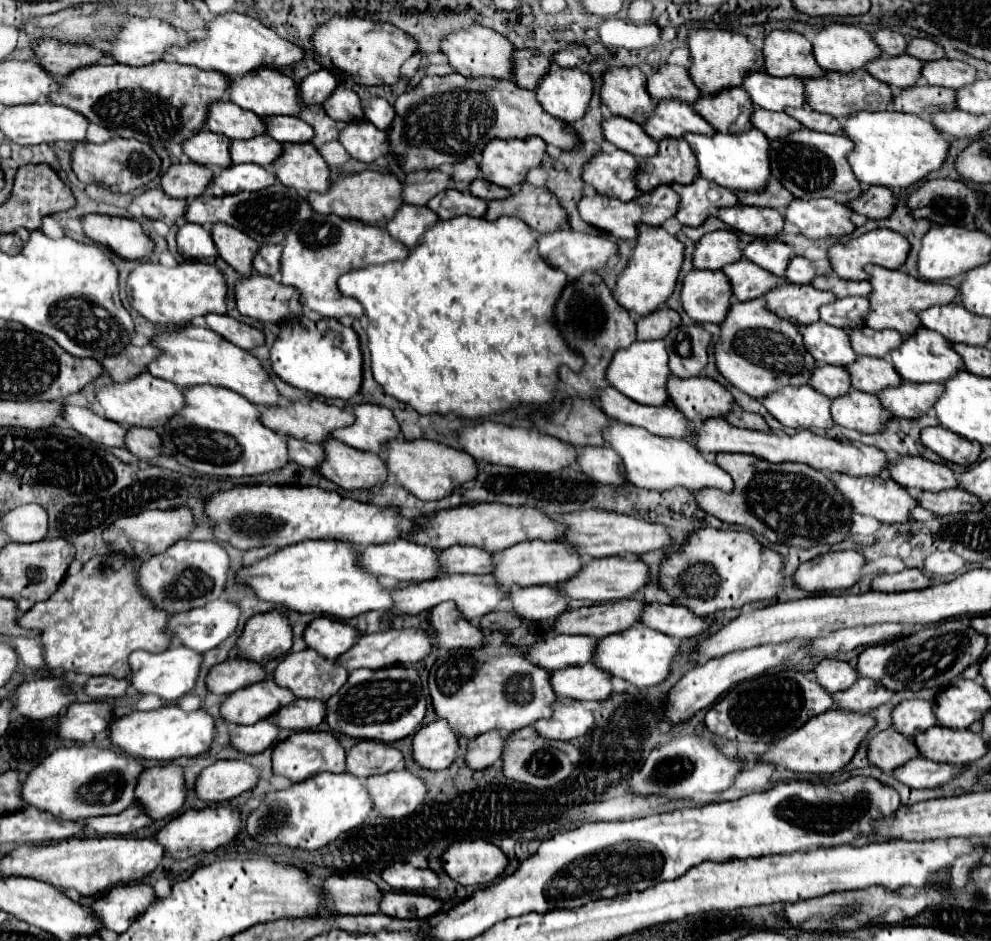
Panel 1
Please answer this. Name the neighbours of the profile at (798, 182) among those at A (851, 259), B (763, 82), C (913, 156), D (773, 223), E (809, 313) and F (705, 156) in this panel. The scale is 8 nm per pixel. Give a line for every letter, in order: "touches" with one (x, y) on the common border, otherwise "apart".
A: apart
B: apart
C: touches (848, 162)
D: apart
E: apart
F: touches (768, 158)

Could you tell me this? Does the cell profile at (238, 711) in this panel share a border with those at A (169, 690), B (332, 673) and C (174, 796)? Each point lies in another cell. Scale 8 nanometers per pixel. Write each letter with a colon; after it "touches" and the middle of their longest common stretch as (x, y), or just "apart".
A: apart
B: touches (283, 686)
C: apart

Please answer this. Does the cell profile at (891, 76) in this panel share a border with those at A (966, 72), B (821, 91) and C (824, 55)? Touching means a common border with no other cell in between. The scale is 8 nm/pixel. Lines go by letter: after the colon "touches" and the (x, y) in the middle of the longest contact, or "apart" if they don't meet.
A: touches (919, 72)
B: touches (878, 79)
C: touches (871, 60)

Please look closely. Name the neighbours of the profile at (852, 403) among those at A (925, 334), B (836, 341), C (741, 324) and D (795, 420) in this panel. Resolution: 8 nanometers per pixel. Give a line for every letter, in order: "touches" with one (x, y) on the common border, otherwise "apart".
A: apart
B: apart
C: apart
D: touches (830, 412)

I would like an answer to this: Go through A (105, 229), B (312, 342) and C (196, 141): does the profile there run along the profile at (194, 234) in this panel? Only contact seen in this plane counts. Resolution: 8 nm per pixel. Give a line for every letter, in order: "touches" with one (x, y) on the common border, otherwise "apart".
A: apart
B: apart
C: apart

